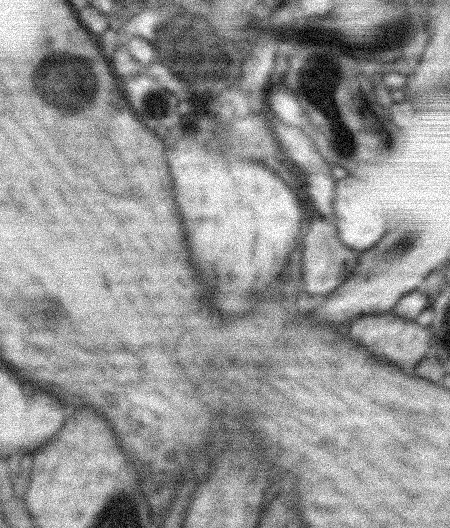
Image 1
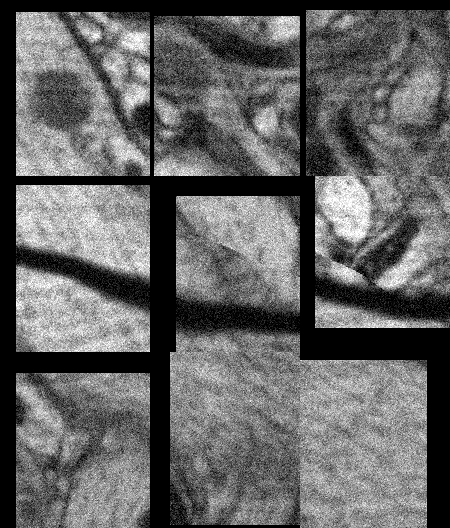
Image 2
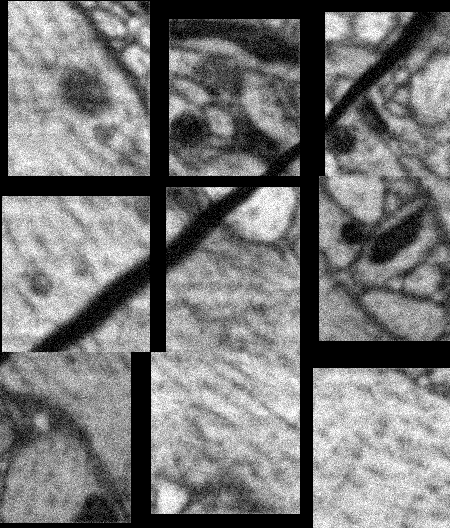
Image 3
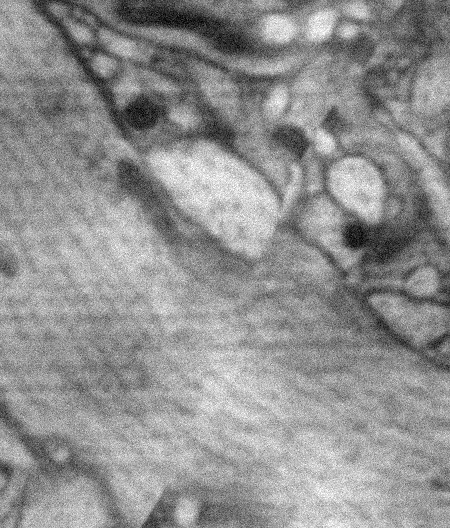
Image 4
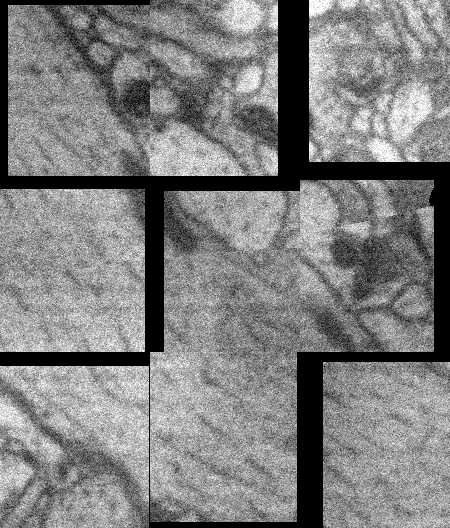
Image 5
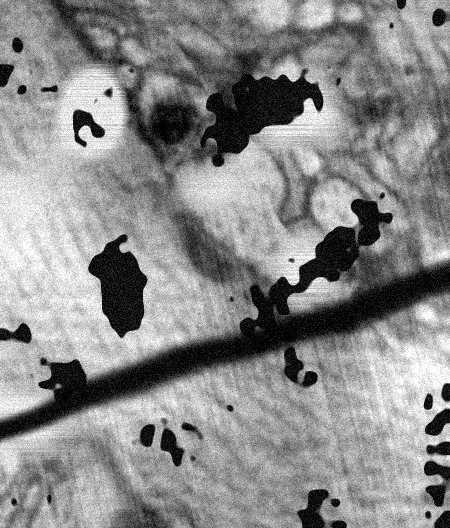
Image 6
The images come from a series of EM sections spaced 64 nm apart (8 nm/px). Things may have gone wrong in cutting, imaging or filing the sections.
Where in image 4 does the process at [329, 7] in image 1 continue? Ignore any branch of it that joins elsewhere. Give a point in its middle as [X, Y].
[275, 29]

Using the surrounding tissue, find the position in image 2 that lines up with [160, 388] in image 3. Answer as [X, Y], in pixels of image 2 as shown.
[218, 391]

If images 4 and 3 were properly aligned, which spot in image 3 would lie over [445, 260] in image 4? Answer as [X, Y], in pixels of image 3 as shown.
[443, 258]

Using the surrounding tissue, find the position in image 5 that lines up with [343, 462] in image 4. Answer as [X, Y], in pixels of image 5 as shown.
[372, 487]

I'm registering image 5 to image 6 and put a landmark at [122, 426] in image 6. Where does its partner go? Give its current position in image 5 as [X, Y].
[139, 455]

